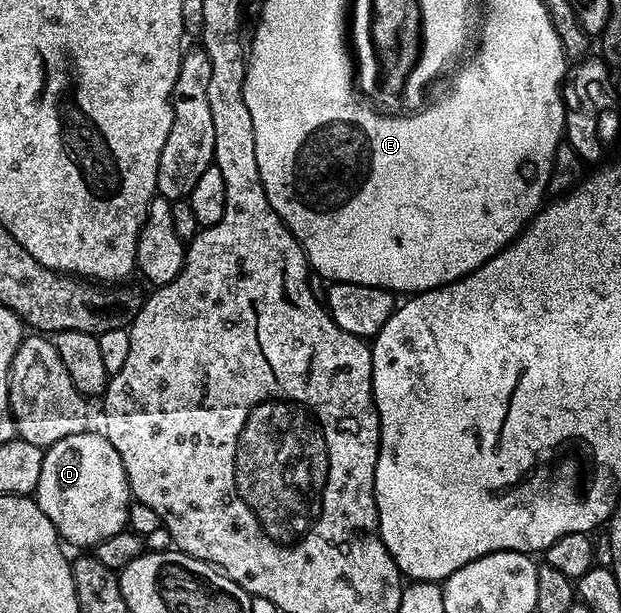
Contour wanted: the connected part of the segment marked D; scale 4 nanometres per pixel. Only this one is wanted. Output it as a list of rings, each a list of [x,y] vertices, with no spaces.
[[[101,431],[68,434],[68,438],[60,438],[60,442],[45,449],[42,457],[44,466],[40,468],[36,499],[40,510],[48,514],[52,526],[56,526],[59,537],[67,545],[75,544],[78,550],[90,550],[104,542],[104,538],[112,538],[112,534],[120,534],[127,527],[126,519],[132,497],[128,478],[124,474],[124,462],[120,462],[116,446],[112,446],[112,442],[108,442],[108,438]]]

